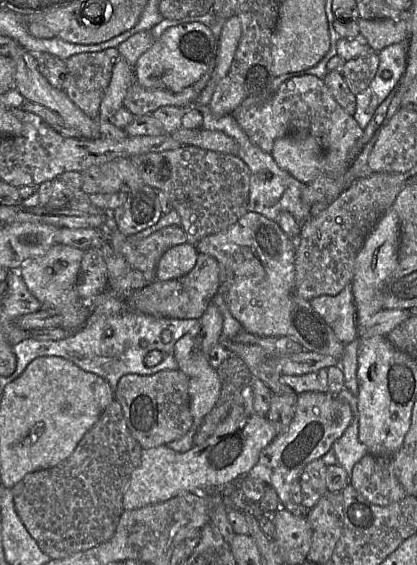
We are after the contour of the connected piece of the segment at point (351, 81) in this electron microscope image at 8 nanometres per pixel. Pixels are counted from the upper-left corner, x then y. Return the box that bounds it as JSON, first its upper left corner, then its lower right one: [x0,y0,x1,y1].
[340,52,378,95]

